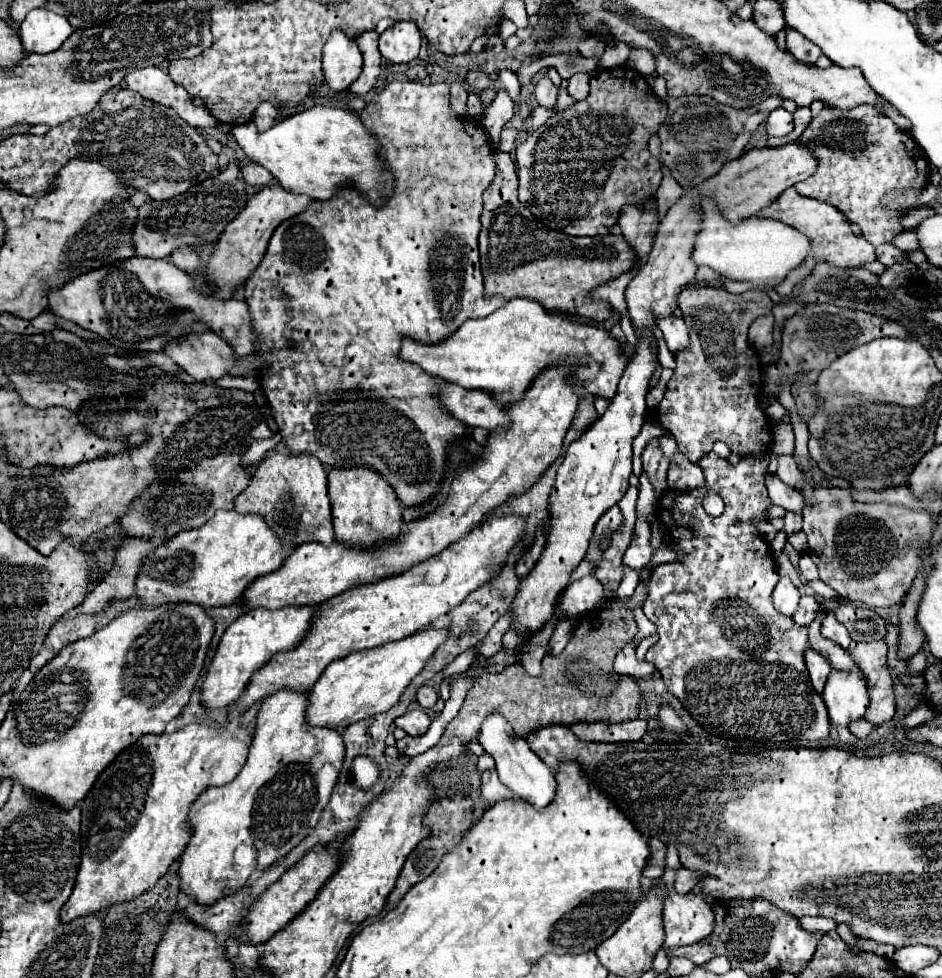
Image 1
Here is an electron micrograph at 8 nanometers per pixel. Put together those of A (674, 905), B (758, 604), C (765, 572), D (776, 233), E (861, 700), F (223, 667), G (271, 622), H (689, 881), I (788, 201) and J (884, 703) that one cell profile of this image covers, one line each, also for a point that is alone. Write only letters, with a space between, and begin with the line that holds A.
A
B C
D
E
F G
H
I
J

